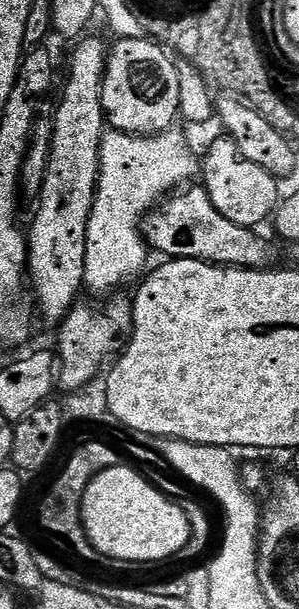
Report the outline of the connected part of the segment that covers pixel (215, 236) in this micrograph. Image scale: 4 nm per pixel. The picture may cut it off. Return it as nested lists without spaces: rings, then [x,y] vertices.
[[[199,184],[188,185],[162,199],[144,217],[141,229],[148,247],[154,253],[156,250],[157,253],[164,254],[162,257],[167,260],[188,258],[189,260],[211,262],[215,266],[239,266],[242,270],[269,270],[280,265],[278,248],[273,243],[266,242],[252,227],[233,224],[233,220],[225,220],[225,216],[221,216],[221,212],[213,208],[207,191]]]

